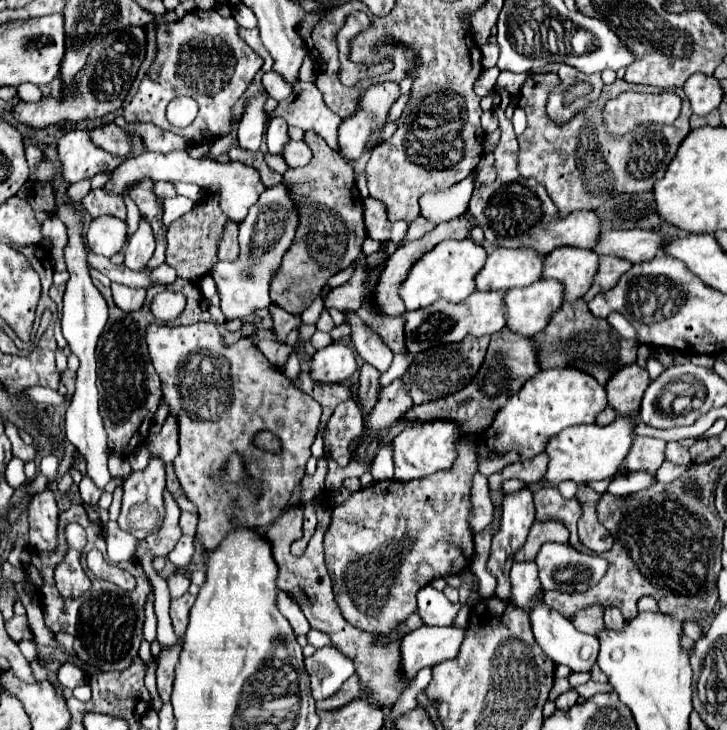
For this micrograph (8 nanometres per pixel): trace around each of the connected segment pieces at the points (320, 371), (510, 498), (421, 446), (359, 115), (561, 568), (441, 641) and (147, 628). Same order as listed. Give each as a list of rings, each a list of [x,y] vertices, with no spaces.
[[[333,342],[327,348],[315,352],[311,360],[311,376],[317,382],[345,380],[357,372],[355,350],[343,342]]]
[[[529,486],[517,490],[517,492],[507,492],[503,494],[503,514],[501,514],[501,526],[497,530],[497,534],[493,536],[493,546],[491,546],[491,554],[487,560],[487,570],[497,578],[497,588],[495,588],[495,598],[499,596],[501,600],[509,600],[509,570],[513,564],[513,554],[517,548],[523,546],[527,532],[531,528],[535,520],[535,504],[533,504],[533,490]]]
[[[431,420],[431,422],[415,422],[407,426],[395,440],[395,480],[415,480],[429,476],[437,470],[447,470],[455,462],[457,444],[461,440],[459,424],[455,420]]]
[[[391,80],[379,82],[379,84],[369,84],[365,90],[361,90],[357,112],[351,114],[349,118],[345,118],[337,130],[339,132],[339,154],[345,162],[349,162],[349,164],[357,162],[365,152],[377,148],[383,142],[381,132],[387,126],[389,110],[399,100],[399,96],[401,96],[401,88],[397,82],[391,82]]]
[[[555,542],[543,544],[535,562],[539,566],[539,580],[541,580],[543,590],[561,590],[561,592],[569,592],[569,594],[585,592],[587,588],[599,584],[599,580],[603,578],[603,574],[607,570],[605,558],[601,558],[597,554],[583,554],[583,552],[577,552],[575,548],[571,548],[569,544],[555,544]]]
[[[421,626],[413,632],[409,632],[403,640],[401,640],[401,668],[403,668],[403,676],[407,678],[415,678],[417,672],[423,666],[435,666],[447,658],[455,658],[461,644],[465,640],[465,628],[455,628],[455,626]]]
[[[152,591],[144,606],[144,626],[143,634],[146,641],[152,644],[157,638],[157,618],[154,612],[154,592]]]

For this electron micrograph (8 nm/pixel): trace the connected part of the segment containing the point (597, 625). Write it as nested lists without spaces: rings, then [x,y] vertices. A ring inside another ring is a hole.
[[[591,606],[591,608],[583,610],[583,612],[579,612],[579,616],[573,616],[571,622],[579,632],[597,634],[601,628],[605,628],[605,624],[603,624],[603,608]]]

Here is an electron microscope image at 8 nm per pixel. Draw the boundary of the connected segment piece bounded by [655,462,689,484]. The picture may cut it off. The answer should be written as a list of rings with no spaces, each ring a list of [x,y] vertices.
[[[665,462],[665,464],[657,470],[657,474],[655,474],[655,476],[657,476],[657,482],[667,484],[667,482],[679,478],[687,468],[689,468],[689,466],[675,466],[675,464],[671,464],[671,462]]]

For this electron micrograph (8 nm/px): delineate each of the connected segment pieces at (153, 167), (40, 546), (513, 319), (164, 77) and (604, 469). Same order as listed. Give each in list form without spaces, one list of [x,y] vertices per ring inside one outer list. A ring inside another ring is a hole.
[[[185,150],[181,152],[171,152],[171,154],[161,154],[161,152],[143,152],[143,156],[131,158],[125,164],[121,164],[119,168],[113,170],[113,178],[105,184],[107,190],[111,192],[123,192],[123,188],[139,178],[151,178],[151,180],[165,180],[165,182],[173,182],[173,180],[181,180],[181,182],[189,182],[189,184],[197,184],[207,192],[219,192],[221,196],[221,208],[223,212],[235,220],[241,222],[249,208],[257,202],[257,198],[261,196],[261,192],[265,190],[265,186],[259,180],[259,174],[245,164],[239,162],[229,162],[229,164],[221,164],[221,162],[213,162],[210,159],[193,159]]]
[[[49,488],[35,494],[27,508],[29,518],[29,544],[33,550],[53,550],[57,544],[57,518],[59,508]]]
[[[543,278],[525,288],[511,288],[505,294],[507,326],[523,336],[537,334],[549,324],[563,300],[563,284],[553,278]]]
[[[193,10],[177,22],[159,24],[155,58],[155,64],[159,64],[159,76],[153,80],[147,74],[141,80],[137,94],[123,108],[123,118],[127,122],[153,122],[163,130],[187,136],[191,144],[225,136],[231,130],[235,102],[243,96],[257,70],[263,66],[263,58],[237,36],[237,28],[239,24],[231,16],[223,18],[211,10]],[[177,96],[189,96],[199,104],[199,114],[187,128],[175,128],[165,116],[167,104]]]
[[[617,416],[617,420],[611,422],[609,426],[585,424],[585,426],[571,426],[559,432],[559,436],[551,438],[551,444],[547,444],[549,468],[545,478],[551,484],[559,484],[563,480],[575,480],[577,484],[583,484],[591,480],[611,478],[625,464],[625,458],[635,438],[635,426],[637,416]]]

